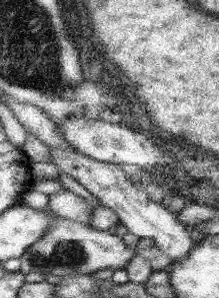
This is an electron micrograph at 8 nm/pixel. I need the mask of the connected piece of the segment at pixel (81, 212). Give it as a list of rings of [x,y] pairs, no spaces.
[[[69,190],[57,191],[48,195],[48,211],[55,216],[78,221],[81,225],[89,226],[89,216],[92,207],[79,195]]]

